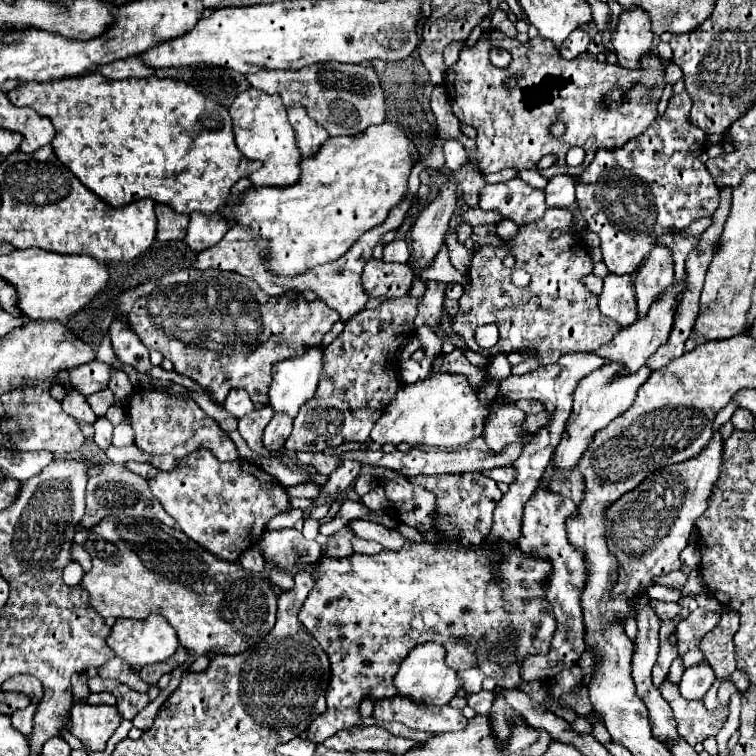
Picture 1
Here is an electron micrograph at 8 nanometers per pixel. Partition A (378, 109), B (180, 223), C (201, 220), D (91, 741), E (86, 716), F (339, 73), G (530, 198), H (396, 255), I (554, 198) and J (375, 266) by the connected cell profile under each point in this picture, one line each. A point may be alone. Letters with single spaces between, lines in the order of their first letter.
A F
B
C
D E
G
H
I
J

